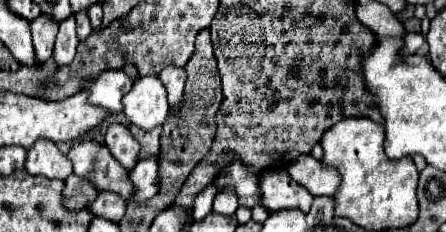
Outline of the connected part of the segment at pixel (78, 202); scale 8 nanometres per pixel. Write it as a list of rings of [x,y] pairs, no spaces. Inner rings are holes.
[[[72,174],[68,180],[66,180],[66,188],[64,188],[64,194],[66,194],[66,202],[64,206],[70,208],[70,210],[80,210],[80,208],[86,208],[98,194],[98,190],[84,178]]]

